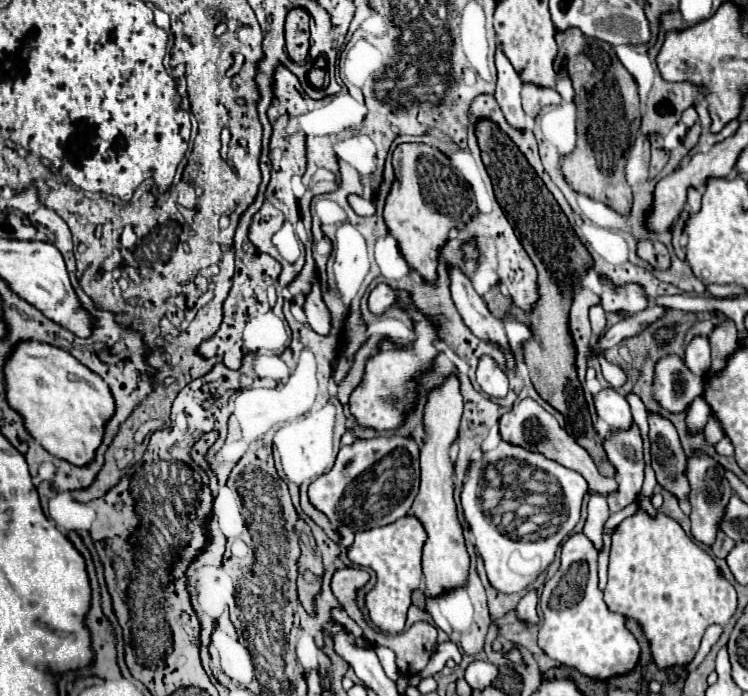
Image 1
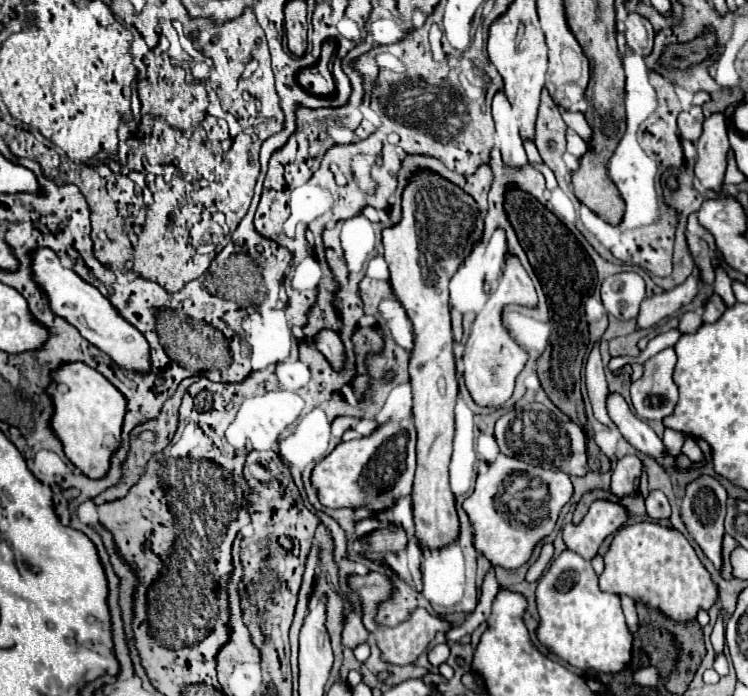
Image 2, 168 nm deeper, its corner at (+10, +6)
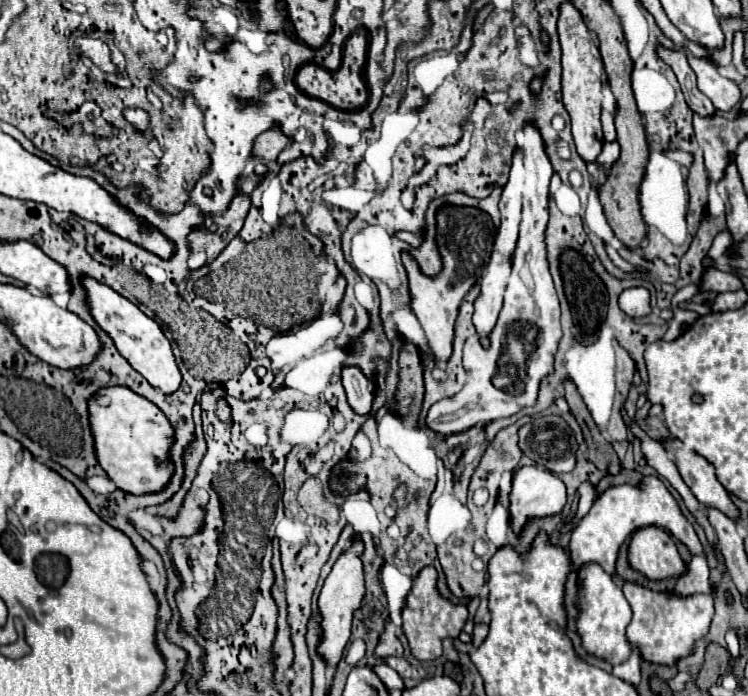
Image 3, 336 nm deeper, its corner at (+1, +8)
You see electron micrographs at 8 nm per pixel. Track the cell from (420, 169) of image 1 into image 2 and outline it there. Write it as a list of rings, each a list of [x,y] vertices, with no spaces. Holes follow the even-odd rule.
[[[420,172],[404,190],[400,224],[386,228],[382,232],[382,242],[384,258],[390,268],[392,290],[414,328],[410,384],[414,392],[414,422],[418,430],[418,468],[412,490],[416,538],[422,546],[442,548],[442,544],[450,544],[460,530],[454,496],[448,484],[448,464],[454,438],[454,406],[458,396],[448,312],[448,282],[472,248],[482,242],[478,206],[472,196],[452,182],[432,172]]]

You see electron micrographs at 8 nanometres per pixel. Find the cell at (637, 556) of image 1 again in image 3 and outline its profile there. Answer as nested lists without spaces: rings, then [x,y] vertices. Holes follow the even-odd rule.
[[[645,526],[631,534],[629,564],[649,580],[685,576],[689,566],[679,556],[675,540],[659,526]]]

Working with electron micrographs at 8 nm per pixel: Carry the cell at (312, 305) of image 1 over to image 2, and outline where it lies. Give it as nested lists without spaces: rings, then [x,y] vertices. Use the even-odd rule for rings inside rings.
[[[322,330],[316,336],[316,346],[336,372],[344,370],[344,366],[346,366],[346,350],[344,350],[344,344],[342,344],[342,340],[340,340],[340,336],[336,332]]]

